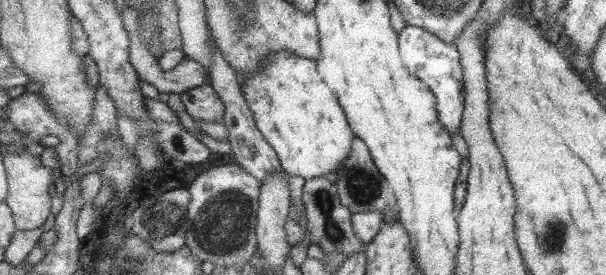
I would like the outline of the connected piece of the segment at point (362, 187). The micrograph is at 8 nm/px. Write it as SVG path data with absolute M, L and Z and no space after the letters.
M353 137L351 145L352 148L348 151L348 157L338 165L338 170L335 170L338 175L335 187L340 204L350 210L351 213L380 211L382 222L392 223L398 214L395 191L388 185L388 182L384 181L383 174L372 162L372 157L363 140Z

